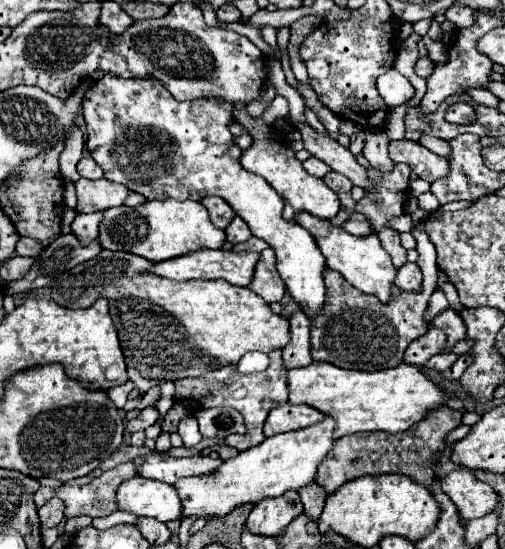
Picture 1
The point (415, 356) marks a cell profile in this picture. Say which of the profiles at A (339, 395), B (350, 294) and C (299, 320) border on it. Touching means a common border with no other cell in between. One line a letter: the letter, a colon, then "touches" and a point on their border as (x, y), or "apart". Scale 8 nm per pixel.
A: touches (412, 364)
B: touches (414, 341)
C: apart

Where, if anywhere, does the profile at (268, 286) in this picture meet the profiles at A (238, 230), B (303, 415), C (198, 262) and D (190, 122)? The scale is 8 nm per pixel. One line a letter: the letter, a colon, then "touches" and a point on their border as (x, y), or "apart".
A: apart
B: apart
C: touches (254, 270)
D: touches (276, 268)

